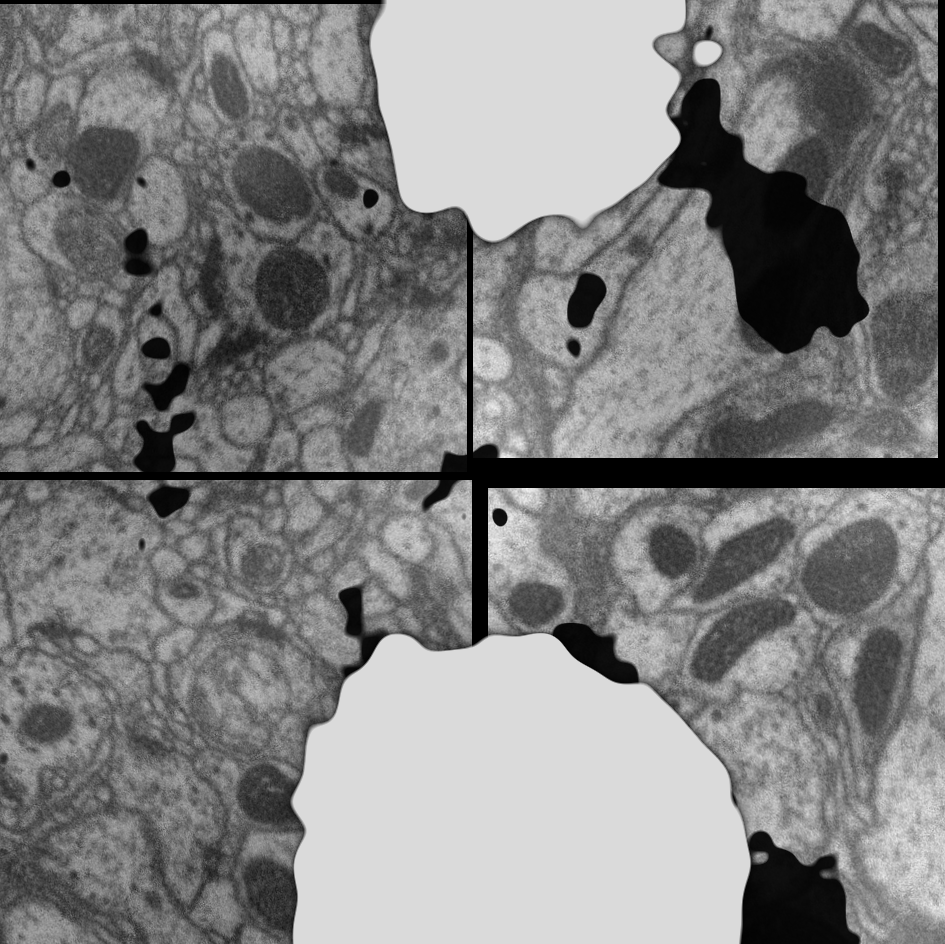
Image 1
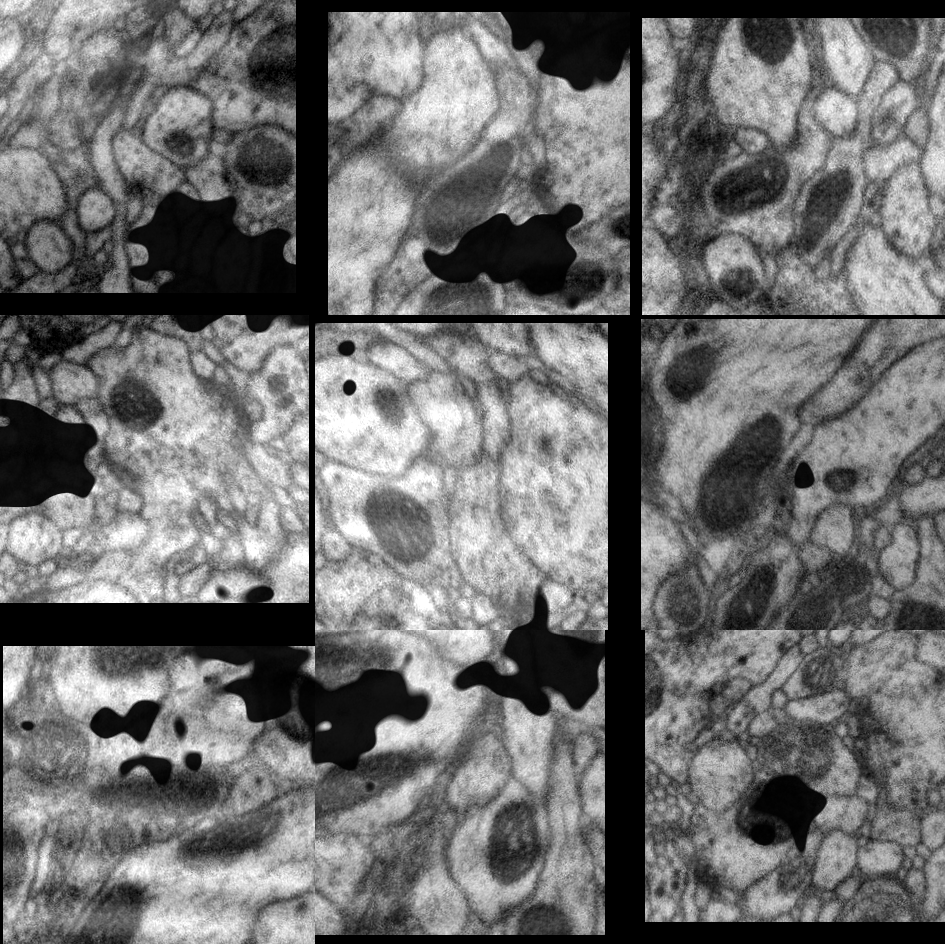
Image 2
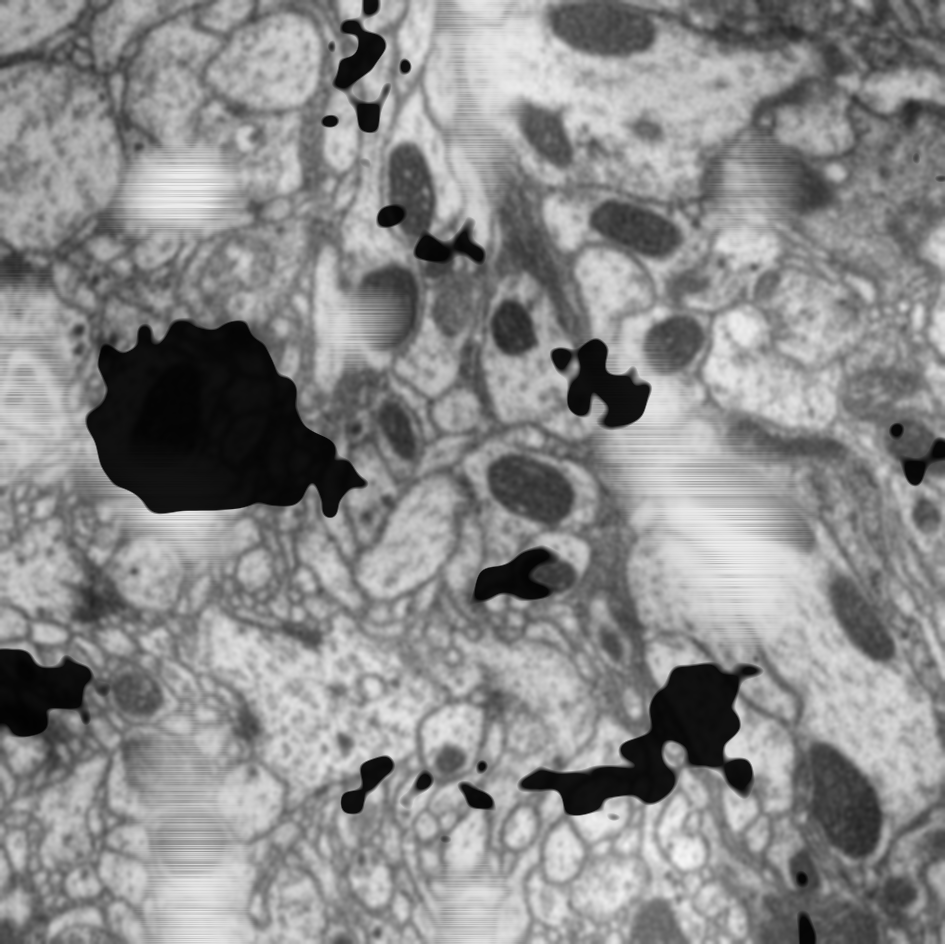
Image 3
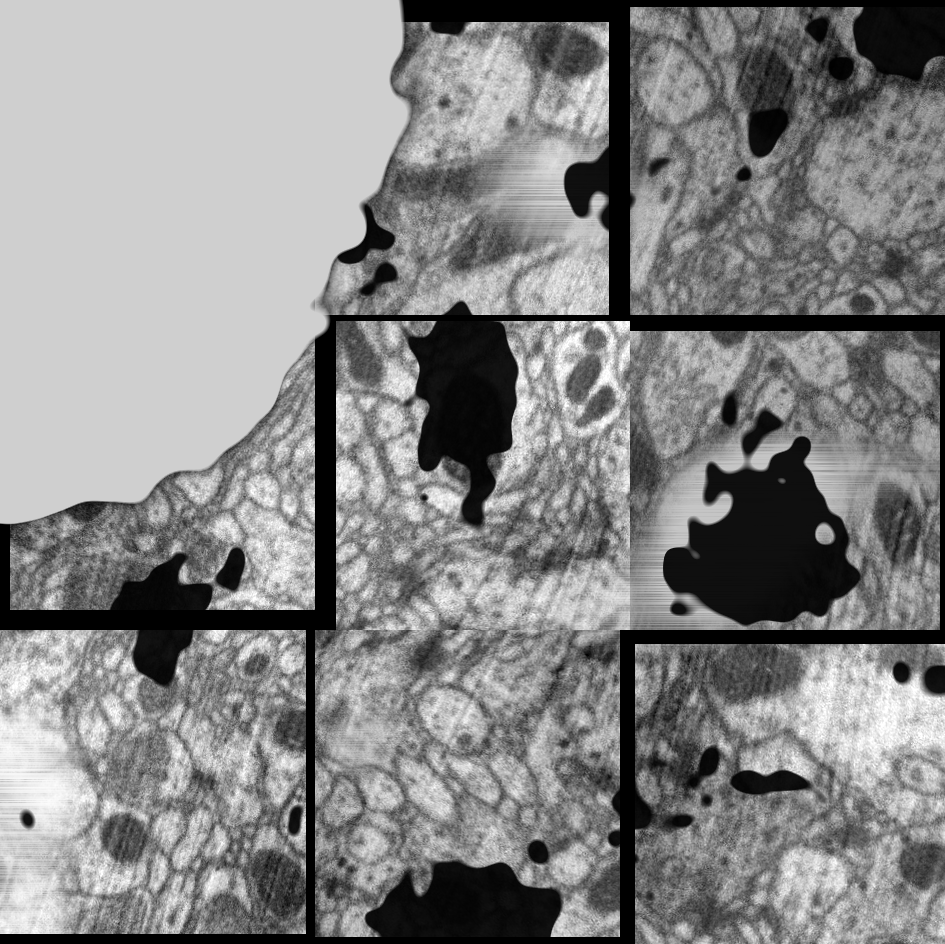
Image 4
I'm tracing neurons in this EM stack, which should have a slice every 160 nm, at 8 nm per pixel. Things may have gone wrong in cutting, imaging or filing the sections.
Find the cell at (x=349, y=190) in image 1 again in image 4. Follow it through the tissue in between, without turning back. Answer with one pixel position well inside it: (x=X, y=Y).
(x=451, y=717)

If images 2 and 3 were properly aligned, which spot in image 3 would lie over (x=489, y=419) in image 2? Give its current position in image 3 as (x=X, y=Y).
(x=108, y=80)

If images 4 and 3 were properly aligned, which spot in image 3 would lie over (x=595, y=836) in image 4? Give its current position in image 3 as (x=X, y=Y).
(x=349, y=834)

